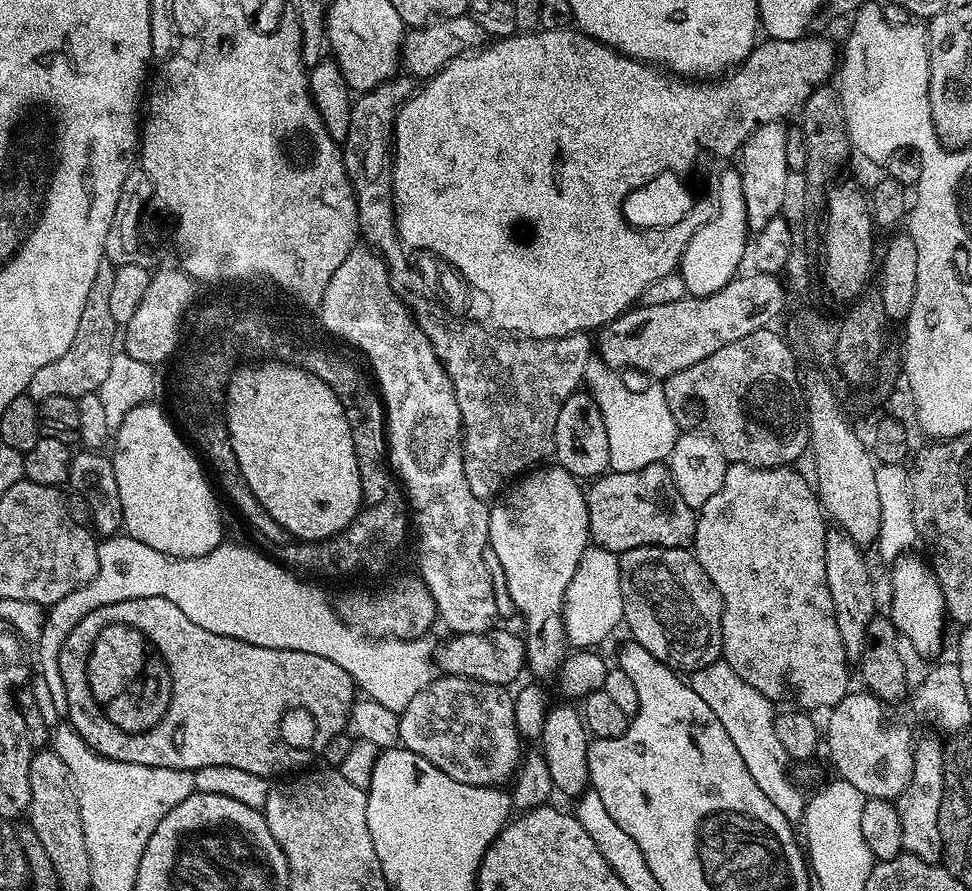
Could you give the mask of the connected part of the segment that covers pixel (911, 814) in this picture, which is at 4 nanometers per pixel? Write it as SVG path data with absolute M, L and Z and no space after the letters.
M917 739L914 744L914 774L910 786L894 803L901 819L902 848L907 855L917 856L927 864L940 864L944 855L940 833L940 811L944 797L944 758L946 748L936 740Z

